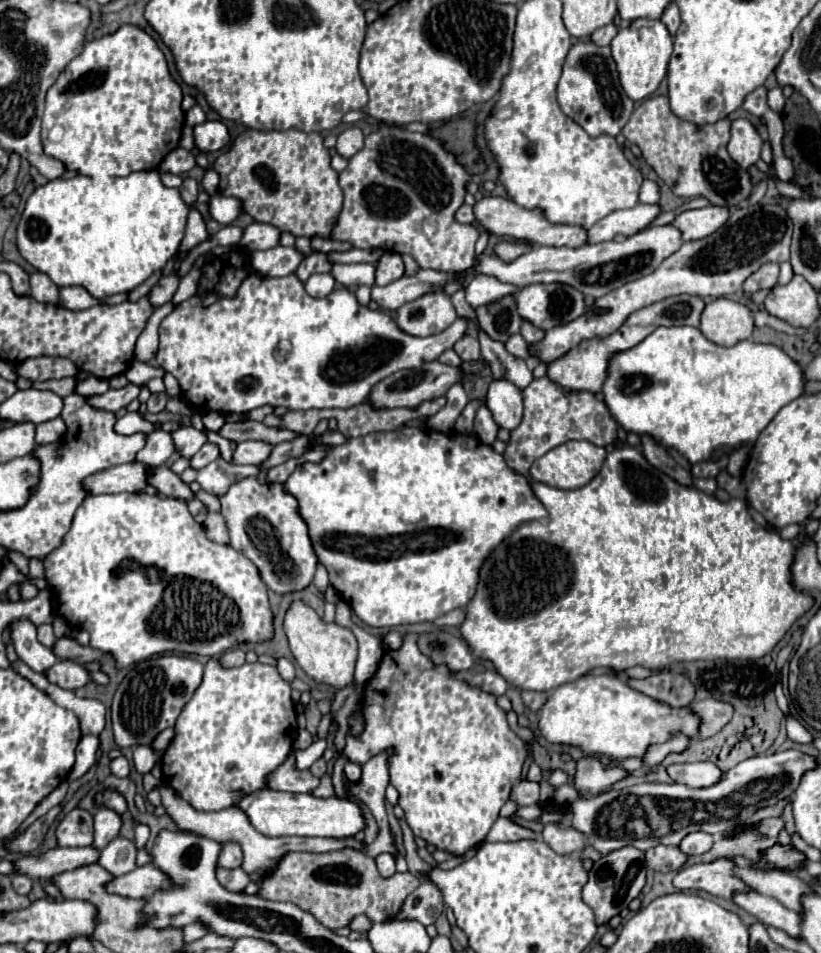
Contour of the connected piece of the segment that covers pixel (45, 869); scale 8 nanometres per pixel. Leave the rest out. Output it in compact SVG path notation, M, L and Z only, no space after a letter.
M92 845L88 847L56 847L46 851L40 857L24 857L20 861L14 861L16 871L24 873L32 879L52 879L64 871L72 871L84 865L92 865L100 859L100 849L92 849Z

